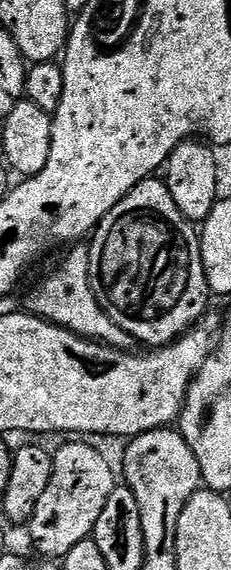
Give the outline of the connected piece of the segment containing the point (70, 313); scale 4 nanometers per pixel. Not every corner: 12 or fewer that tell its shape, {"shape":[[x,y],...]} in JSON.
{"shape":[[74,244],[28,312],[132,350],[91,291],[88,244]]}

